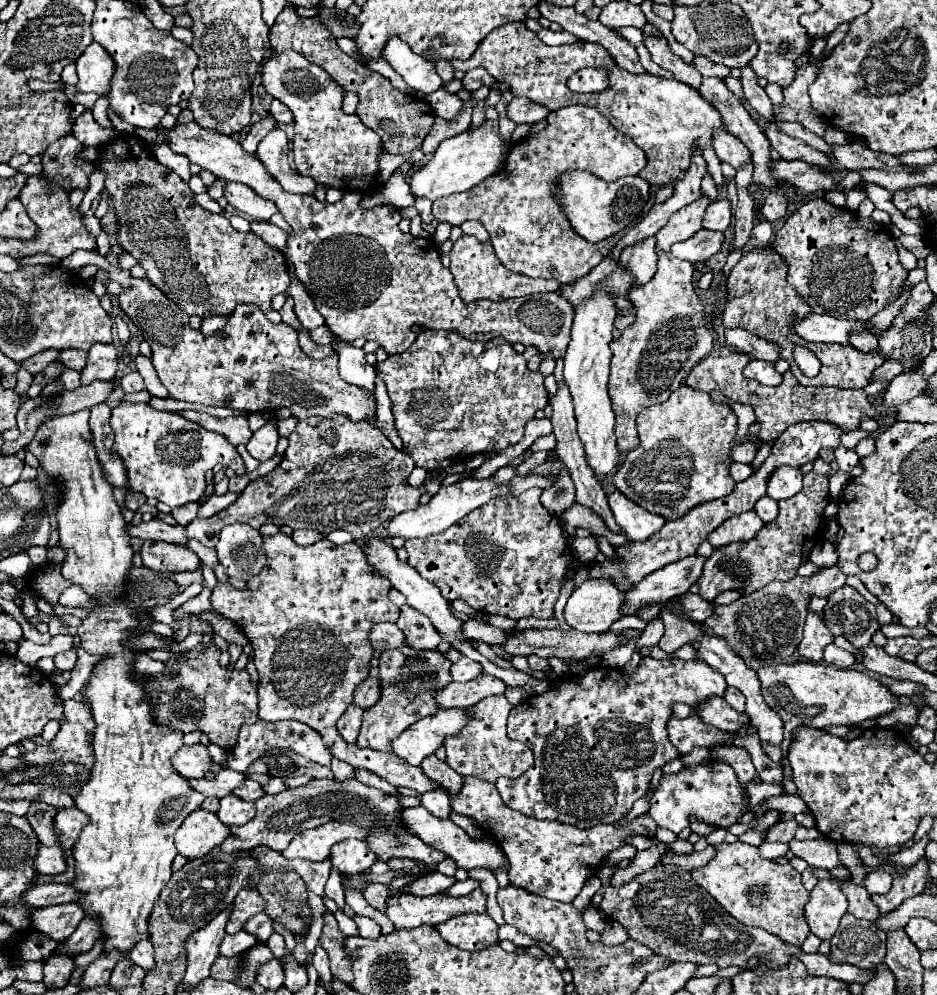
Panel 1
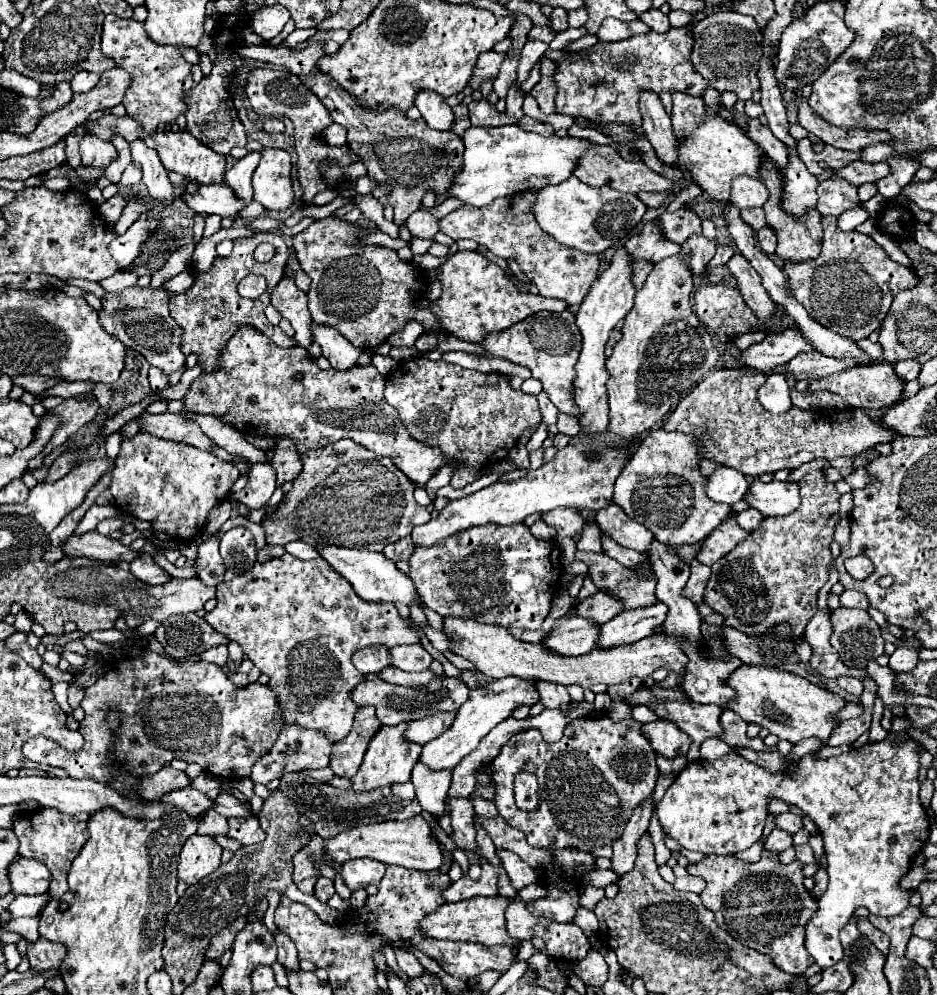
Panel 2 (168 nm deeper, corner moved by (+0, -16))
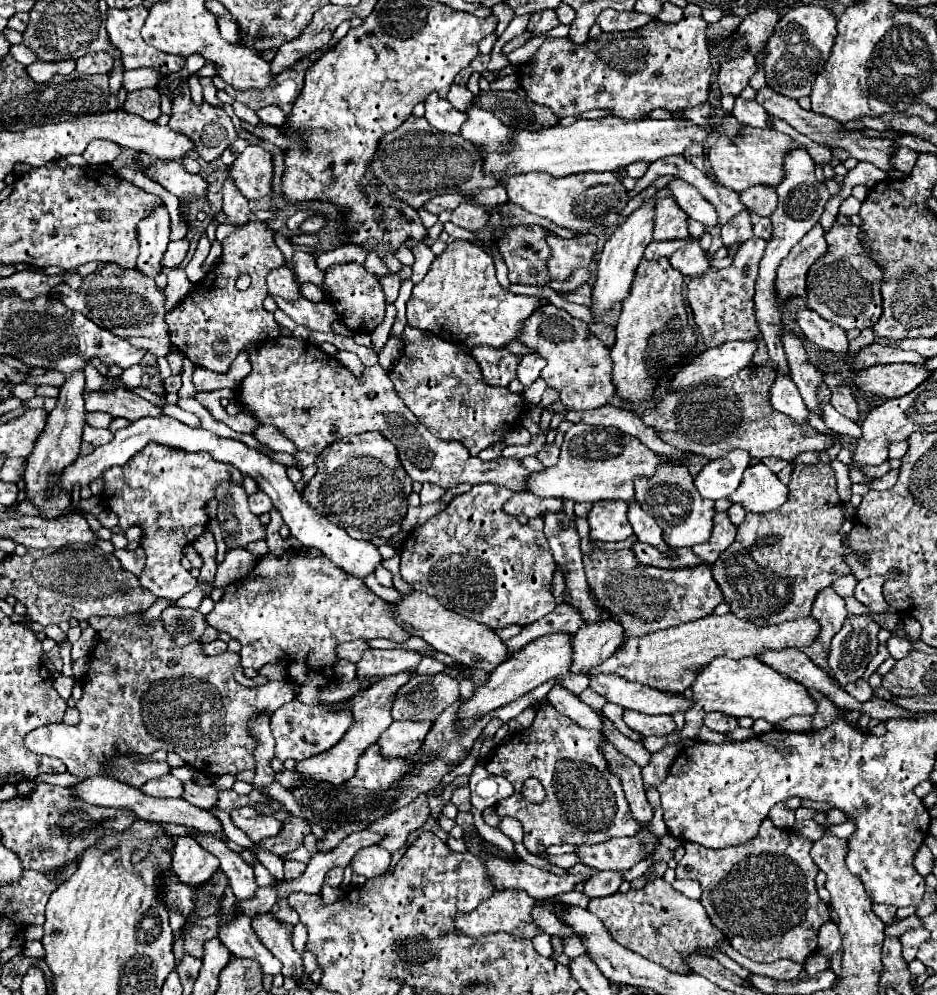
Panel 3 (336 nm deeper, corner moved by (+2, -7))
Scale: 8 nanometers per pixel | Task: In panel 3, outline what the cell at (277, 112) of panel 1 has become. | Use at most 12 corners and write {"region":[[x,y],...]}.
{"region":[[275,105],[257,111],[263,123],[281,127],[287,119]]}

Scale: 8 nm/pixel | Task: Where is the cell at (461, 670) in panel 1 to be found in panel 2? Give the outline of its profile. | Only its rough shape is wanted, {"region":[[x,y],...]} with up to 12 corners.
{"region":[[461,678],[421,690],[361,682],[351,698],[373,706],[381,724],[457,710],[469,696]]}

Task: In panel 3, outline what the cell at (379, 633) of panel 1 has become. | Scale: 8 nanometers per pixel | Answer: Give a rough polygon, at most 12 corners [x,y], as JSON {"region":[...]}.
{"region":[[363,639],[341,643],[337,655],[353,663],[367,649]]}

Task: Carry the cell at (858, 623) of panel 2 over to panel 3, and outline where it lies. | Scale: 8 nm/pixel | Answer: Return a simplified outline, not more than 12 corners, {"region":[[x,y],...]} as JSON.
{"region":[[849,617],[827,663],[843,687],[863,677],[877,653],[871,617]]}

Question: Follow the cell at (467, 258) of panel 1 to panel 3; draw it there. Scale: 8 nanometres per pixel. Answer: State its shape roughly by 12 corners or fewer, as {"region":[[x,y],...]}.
{"region":[[455,239],[413,287],[407,323],[455,345],[515,341],[535,297]]}

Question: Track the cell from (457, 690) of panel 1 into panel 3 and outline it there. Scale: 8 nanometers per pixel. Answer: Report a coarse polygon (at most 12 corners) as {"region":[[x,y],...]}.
{"region":[[393,721],[377,741],[387,759],[419,751],[431,725]]}

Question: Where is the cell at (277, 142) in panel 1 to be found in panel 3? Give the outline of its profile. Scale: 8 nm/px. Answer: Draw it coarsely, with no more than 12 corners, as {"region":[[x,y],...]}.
{"region":[[249,145],[229,167],[247,199],[269,195],[271,155]]}

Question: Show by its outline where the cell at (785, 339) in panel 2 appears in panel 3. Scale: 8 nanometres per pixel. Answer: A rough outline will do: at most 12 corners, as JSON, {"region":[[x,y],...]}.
{"region":[[731,341],[697,353],[669,391],[707,377],[729,377],[751,363],[755,341]]}

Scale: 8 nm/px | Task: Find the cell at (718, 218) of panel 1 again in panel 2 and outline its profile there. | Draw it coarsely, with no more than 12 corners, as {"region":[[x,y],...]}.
{"region":[[689,236],[685,250],[695,276],[715,256],[717,238]]}

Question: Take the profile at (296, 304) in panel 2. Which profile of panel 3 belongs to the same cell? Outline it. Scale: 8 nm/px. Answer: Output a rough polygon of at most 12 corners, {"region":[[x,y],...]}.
{"region":[[285,265],[267,275],[271,295],[297,299],[299,289]]}

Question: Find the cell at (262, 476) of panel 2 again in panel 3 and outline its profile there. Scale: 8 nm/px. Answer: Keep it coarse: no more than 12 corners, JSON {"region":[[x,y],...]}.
{"region":[[263,491],[249,495],[249,509],[263,515],[273,509]]}

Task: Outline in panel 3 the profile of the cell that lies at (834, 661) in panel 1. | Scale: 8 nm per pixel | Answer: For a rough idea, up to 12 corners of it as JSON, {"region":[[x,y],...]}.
{"region":[[865,681],[845,685],[845,691],[859,703],[873,697],[873,689]]}

